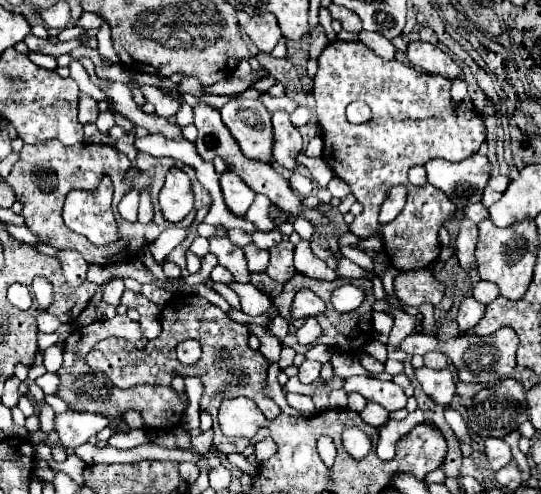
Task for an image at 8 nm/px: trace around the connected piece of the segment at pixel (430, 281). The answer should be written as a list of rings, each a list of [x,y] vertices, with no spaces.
[[[417,270],[409,274],[401,272],[395,276],[393,288],[395,288],[397,300],[413,308],[419,308],[425,302],[437,306],[447,290],[445,282],[437,280],[431,270]]]

